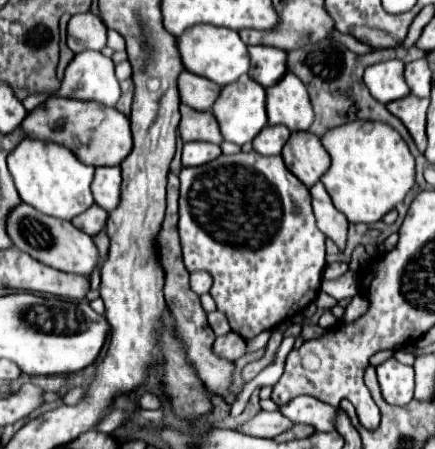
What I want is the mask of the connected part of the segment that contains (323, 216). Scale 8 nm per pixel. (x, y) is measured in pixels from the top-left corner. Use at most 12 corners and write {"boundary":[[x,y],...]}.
{"boundary":[[322,183],[310,189],[318,229],[342,251],[348,219],[332,205]]}

